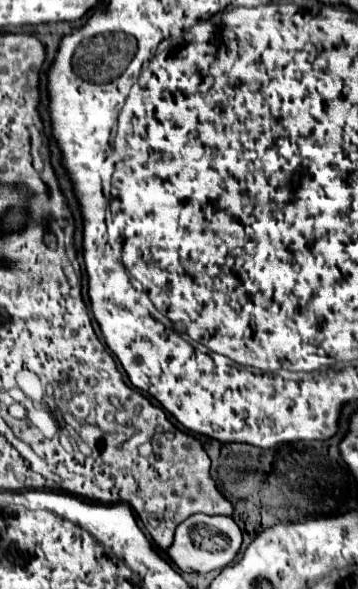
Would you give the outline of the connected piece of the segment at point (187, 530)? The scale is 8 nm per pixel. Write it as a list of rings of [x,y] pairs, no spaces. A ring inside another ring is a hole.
[[[197,513],[187,517],[183,523],[179,523],[175,531],[175,539],[171,547],[165,549],[165,555],[169,563],[173,563],[177,569],[185,573],[191,573],[191,571],[209,573],[213,569],[227,567],[235,559],[239,547],[241,547],[241,529],[231,517],[223,517],[223,515],[211,517],[211,515]]]

